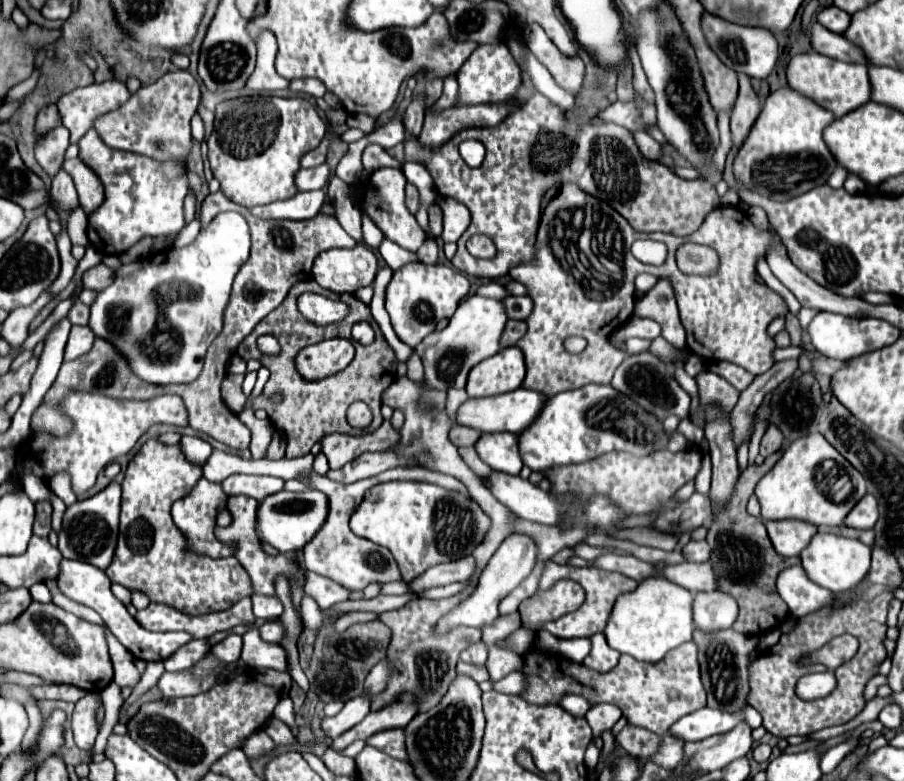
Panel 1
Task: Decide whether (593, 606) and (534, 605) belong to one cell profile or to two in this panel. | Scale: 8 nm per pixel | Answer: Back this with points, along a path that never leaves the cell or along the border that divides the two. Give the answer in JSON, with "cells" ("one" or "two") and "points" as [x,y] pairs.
{"cells":"two","points":[[539,589],[548,590],[554,587],[559,580],[571,579],[578,582],[586,594],[585,601],[578,610],[545,624],[544,629]]}

